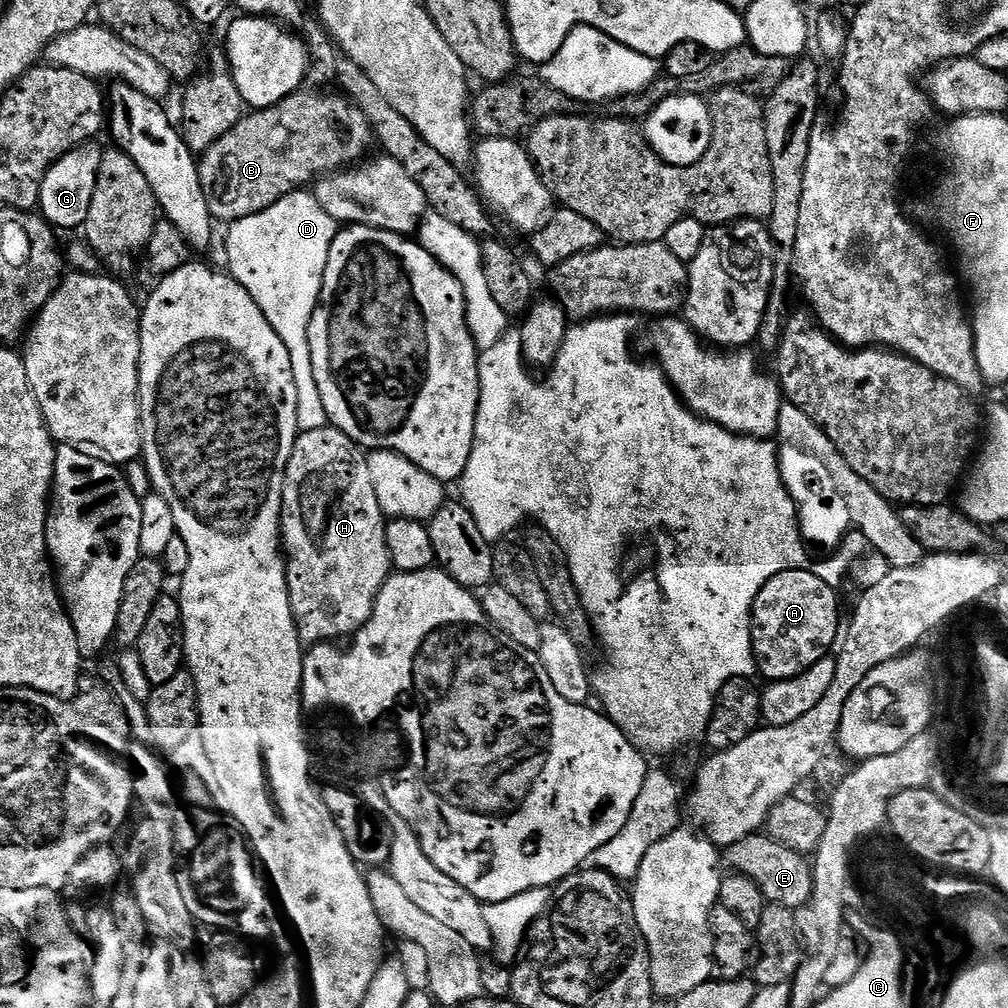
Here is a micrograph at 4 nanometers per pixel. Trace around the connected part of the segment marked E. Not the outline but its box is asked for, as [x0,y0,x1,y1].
[726,834,813,910]

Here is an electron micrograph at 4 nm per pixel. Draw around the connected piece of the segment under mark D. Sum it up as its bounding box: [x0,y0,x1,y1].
[227,190,338,432]

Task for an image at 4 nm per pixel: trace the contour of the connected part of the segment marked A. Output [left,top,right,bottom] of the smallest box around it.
[751,569,842,681]

